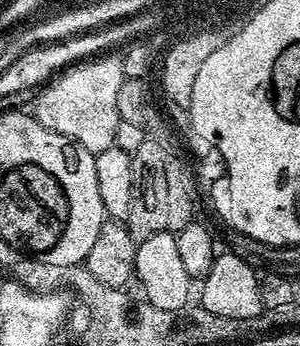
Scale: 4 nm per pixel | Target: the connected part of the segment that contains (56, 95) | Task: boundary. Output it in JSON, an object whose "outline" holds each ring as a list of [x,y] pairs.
{"outline":[[[108,52],[61,70],[35,95],[34,117],[46,129],[72,138],[92,154],[98,155],[106,148],[115,146],[116,125],[121,122],[118,92],[125,80],[123,62],[119,53]]]}

